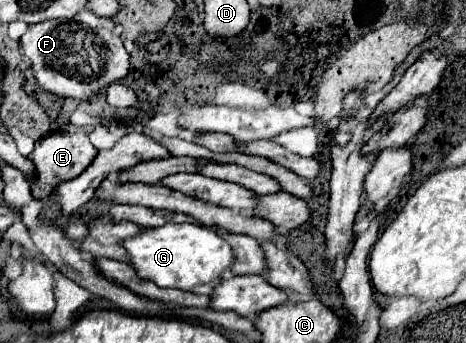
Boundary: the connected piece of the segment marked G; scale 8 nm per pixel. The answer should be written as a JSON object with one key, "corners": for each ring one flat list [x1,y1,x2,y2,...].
{"corners":[[165,224,161,228,143,230,139,236,123,242,129,254,129,264,137,270,141,278,153,280,163,288,179,288,193,290,197,284,215,282,221,278,225,270,229,270,235,262,233,248,227,240,223,240,215,230,201,224]]}

